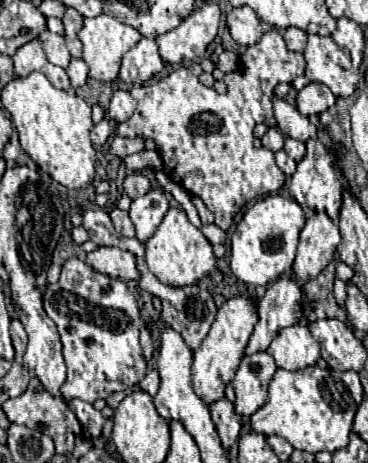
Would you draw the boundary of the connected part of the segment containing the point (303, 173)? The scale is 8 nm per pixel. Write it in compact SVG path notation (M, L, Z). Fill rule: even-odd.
M320 139L306 141L306 155L298 163L296 173L290 179L290 195L300 203L308 205L314 211L326 211L330 219L336 219L342 207L342 181L340 181L340 159L346 155L346 147L338 145L338 149L330 149Z

